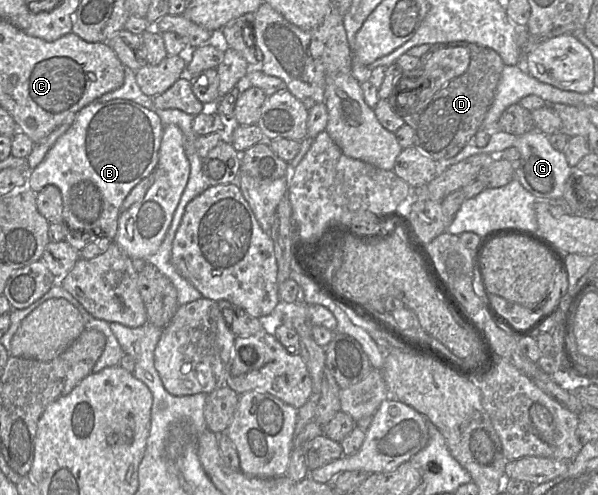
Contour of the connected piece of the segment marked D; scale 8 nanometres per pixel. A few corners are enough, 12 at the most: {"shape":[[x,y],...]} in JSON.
{"shape":[[466,41],[429,44],[397,87],[423,75],[432,53],[465,47],[467,70],[401,118],[434,161],[457,155],[493,103],[505,64]]}

